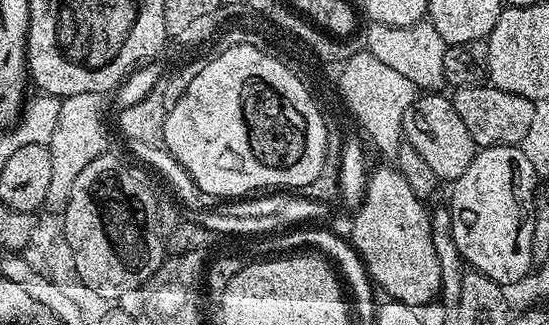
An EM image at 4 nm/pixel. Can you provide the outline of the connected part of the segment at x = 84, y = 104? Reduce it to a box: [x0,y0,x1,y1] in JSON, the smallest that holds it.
[44,93,108,212]

